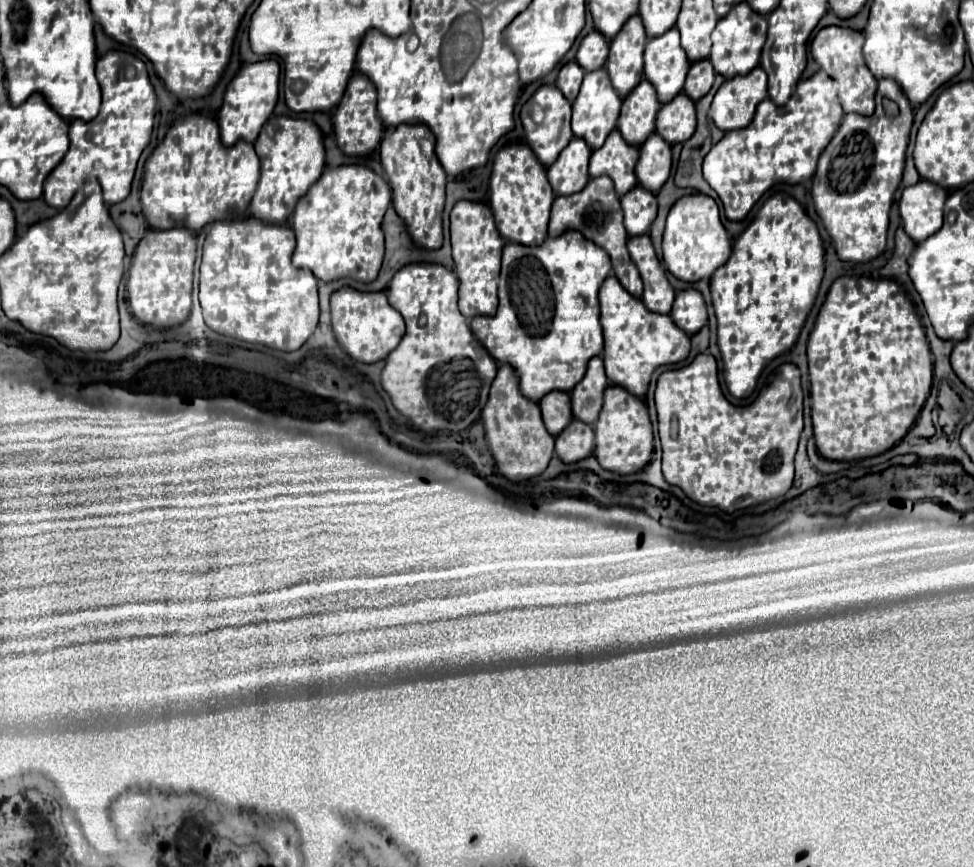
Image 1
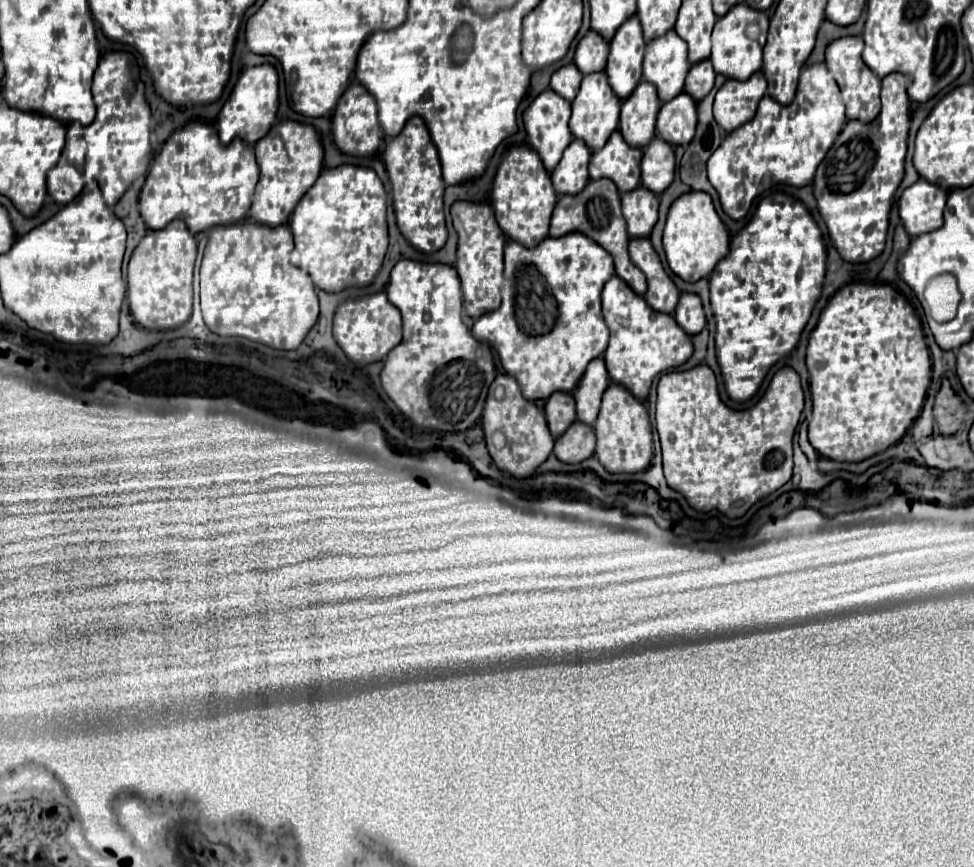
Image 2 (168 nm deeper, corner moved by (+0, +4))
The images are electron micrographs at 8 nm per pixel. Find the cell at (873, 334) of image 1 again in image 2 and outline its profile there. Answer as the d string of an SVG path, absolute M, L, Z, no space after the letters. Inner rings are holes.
M864 282L848 284L830 298L810 334L806 366L814 402L808 438L818 454L838 462L862 462L896 444L918 418L932 374L921 321L912 305L890 284Z

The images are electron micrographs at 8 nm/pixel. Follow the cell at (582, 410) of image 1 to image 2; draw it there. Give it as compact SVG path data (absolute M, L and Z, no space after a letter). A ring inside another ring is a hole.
M594 358L572 392L572 396L576 400L576 414L578 414L580 422L592 424L596 420L596 416L600 412L602 394L608 386L610 386L610 378L608 378L608 372L604 366L604 358Z

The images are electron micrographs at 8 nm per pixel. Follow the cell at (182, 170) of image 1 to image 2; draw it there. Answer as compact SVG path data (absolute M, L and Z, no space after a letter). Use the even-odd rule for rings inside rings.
M192 120L172 132L154 158L140 192L140 214L152 230L164 228L174 218L184 220L192 234L218 224L234 224L246 218L258 181L259 167L252 146L240 138L222 146L214 126Z

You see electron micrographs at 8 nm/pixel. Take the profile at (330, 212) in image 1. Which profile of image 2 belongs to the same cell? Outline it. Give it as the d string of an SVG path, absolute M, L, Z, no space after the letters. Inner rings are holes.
M342 164L322 170L318 182L302 196L290 218L294 250L290 262L306 270L314 284L326 292L348 286L368 286L378 274L386 248L386 190L370 168Z

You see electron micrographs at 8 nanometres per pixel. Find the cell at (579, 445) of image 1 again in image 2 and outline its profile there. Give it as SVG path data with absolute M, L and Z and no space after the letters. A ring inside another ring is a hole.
M576 420L562 436L556 438L554 444L554 454L560 462L566 464L578 464L594 454L594 428Z

